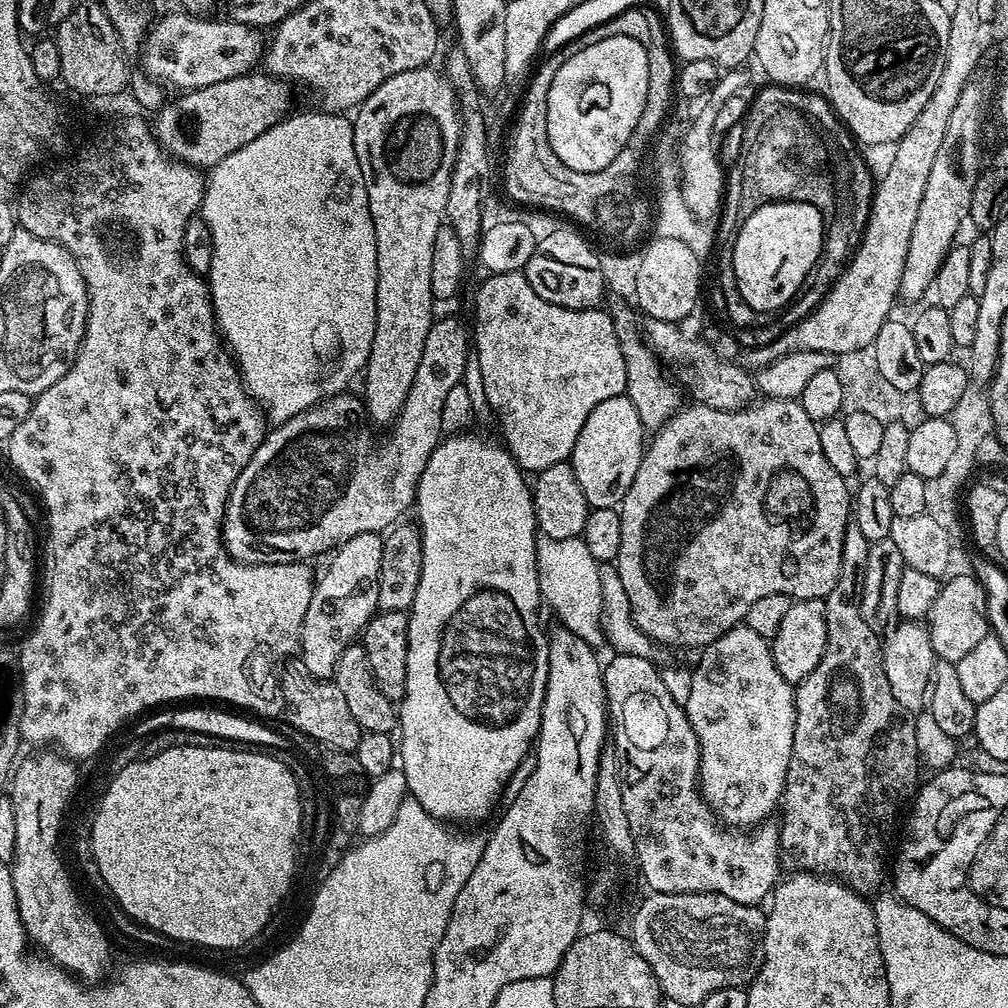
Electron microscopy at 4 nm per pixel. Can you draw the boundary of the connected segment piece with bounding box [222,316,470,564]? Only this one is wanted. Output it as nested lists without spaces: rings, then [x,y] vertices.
[[[444,316],[433,319],[430,334],[426,334],[426,346],[422,350],[422,362],[418,362],[418,370],[414,374],[414,386],[410,386],[410,394],[406,394],[406,402],[402,410],[396,415],[394,423],[391,425],[388,437],[384,440],[384,445],[376,452],[376,460],[360,460],[360,451],[368,444],[368,432],[364,429],[365,421],[362,419],[362,400],[359,395],[348,396],[341,394],[338,396],[329,396],[326,400],[321,400],[319,404],[309,408],[306,412],[299,412],[294,418],[290,418],[285,424],[275,425],[265,435],[264,441],[254,450],[254,458],[246,462],[242,474],[234,482],[234,486],[228,495],[228,501],[224,507],[224,523],[222,525],[222,535],[224,537],[224,551],[234,560],[242,564],[291,564],[293,562],[304,562],[309,558],[307,556],[316,556],[319,552],[325,554],[345,544],[350,538],[358,534],[367,532],[383,533],[385,530],[393,527],[401,519],[404,511],[413,507],[416,498],[416,487],[420,481],[422,470],[430,458],[432,451],[436,449],[437,444],[442,439],[444,432],[442,424],[442,408],[445,403],[446,394],[454,386],[458,386],[464,379],[464,371],[470,359],[470,328],[460,320],[455,320],[452,316]]]

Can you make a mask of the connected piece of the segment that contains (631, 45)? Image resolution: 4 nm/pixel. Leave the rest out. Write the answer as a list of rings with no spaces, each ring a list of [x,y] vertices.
[[[614,37],[603,39],[594,46],[586,46],[578,54],[562,62],[546,98],[546,134],[554,154],[570,170],[579,172],[600,172],[615,164],[618,154],[628,145],[638,118],[642,118],[642,106],[646,106],[646,82],[648,81],[648,63],[645,44],[634,38]]]

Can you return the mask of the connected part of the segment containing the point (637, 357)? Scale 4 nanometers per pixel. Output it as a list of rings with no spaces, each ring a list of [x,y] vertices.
[[[616,302],[616,305],[610,308],[616,337],[622,346],[622,358],[626,362],[626,382],[628,383],[626,394],[630,402],[634,402],[634,410],[638,410],[638,418],[642,418],[645,429],[658,430],[671,416],[675,416],[680,411],[682,392],[669,379],[660,360],[642,339],[641,325],[638,322],[636,325],[636,316],[627,306],[627,303]]]

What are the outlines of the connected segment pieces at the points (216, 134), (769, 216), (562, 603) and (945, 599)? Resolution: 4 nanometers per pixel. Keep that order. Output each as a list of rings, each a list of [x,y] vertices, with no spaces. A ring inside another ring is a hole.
[[[245,74],[226,82],[214,82],[214,86],[194,88],[165,103],[155,113],[154,136],[160,147],[182,164],[211,170],[222,158],[234,154],[234,150],[242,150],[246,142],[254,142],[258,134],[266,134],[270,126],[287,120],[293,111],[293,89],[275,76],[256,75]]]
[[[774,200],[761,203],[748,217],[739,221],[736,241],[731,244],[732,266],[734,278],[738,282],[738,290],[742,294],[745,305],[756,312],[779,313],[786,304],[793,302],[799,293],[806,274],[814,266],[824,248],[825,224],[822,214],[814,206],[804,200]]]
[[[543,534],[536,538],[536,569],[543,603],[556,611],[559,623],[566,630],[578,634],[588,644],[599,645],[602,640],[600,619],[602,618],[601,565],[586,550],[583,538],[559,540]]]
[[[972,574],[951,576],[949,575],[941,583],[940,593],[927,614],[926,625],[933,650],[936,651],[936,659],[948,660],[956,665],[973,646],[978,646],[978,642],[982,642],[982,638],[989,636],[990,625],[987,614],[987,594],[984,592],[983,585]]]

